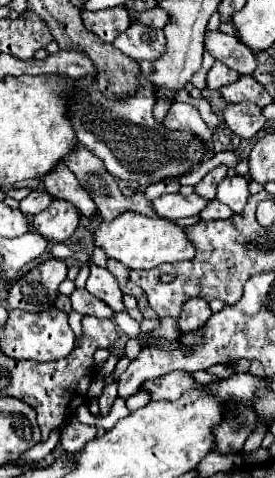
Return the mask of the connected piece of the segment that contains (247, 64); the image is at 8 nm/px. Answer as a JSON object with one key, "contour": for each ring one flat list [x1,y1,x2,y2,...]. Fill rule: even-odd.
{"contour":[[205,30,205,50,225,66,237,70,239,74,253,74,257,62,255,56,245,44,241,44,235,36,223,34,219,30]]}

